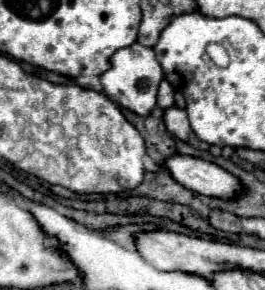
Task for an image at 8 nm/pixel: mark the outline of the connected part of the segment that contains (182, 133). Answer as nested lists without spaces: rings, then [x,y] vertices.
[[[178,107],[166,109],[166,111],[164,111],[164,123],[166,123],[166,129],[168,129],[170,133],[174,133],[180,141],[190,143],[192,147],[202,149],[202,151],[206,151],[206,149],[210,147],[208,143],[200,141],[200,139],[194,135],[194,131],[190,129],[190,123],[188,123],[188,117],[186,117],[186,111],[184,111],[184,109],[178,109]]]

